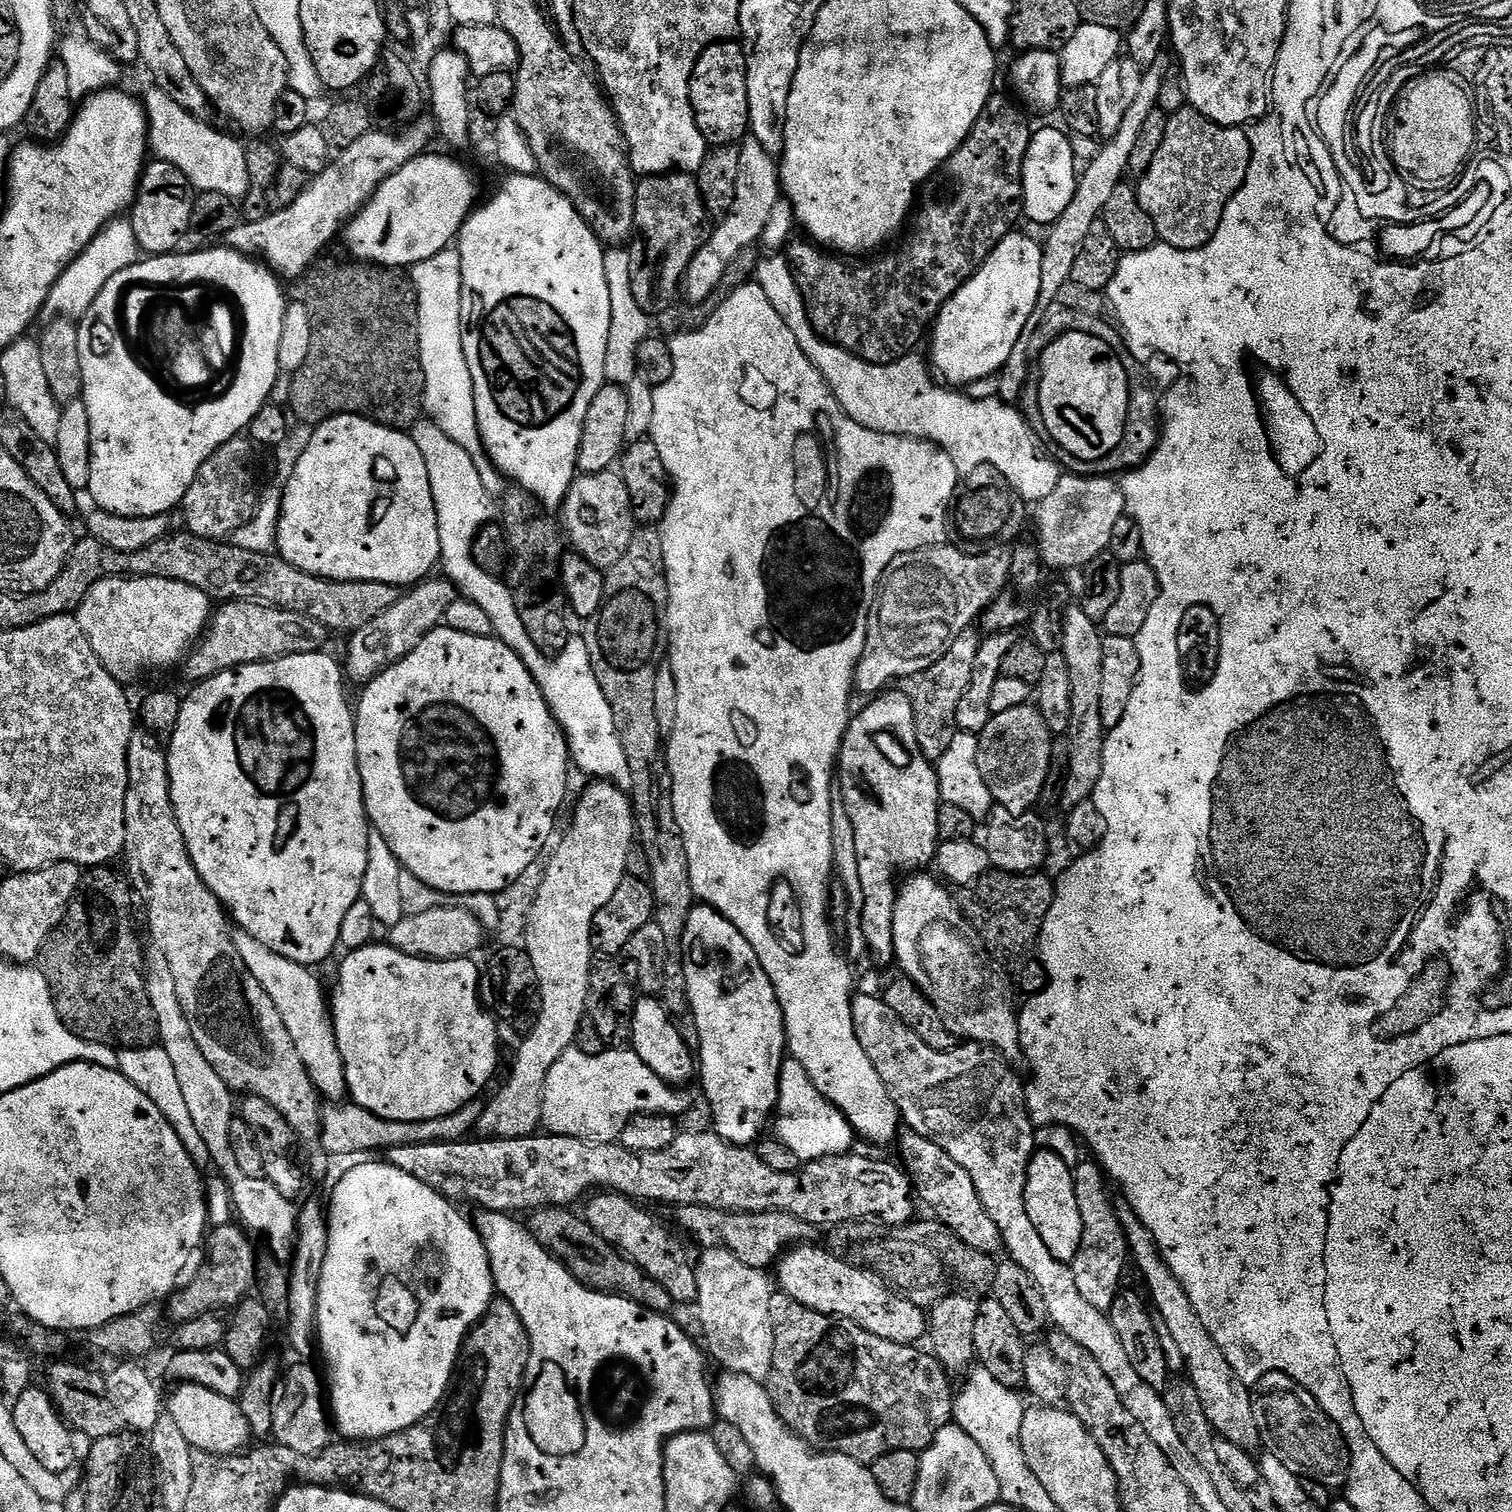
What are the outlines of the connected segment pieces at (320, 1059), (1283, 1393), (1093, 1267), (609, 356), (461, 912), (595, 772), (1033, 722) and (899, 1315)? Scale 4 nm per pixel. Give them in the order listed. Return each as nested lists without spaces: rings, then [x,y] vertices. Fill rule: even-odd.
[[[240,934],[235,937],[238,950],[254,978],[262,982],[262,990],[270,994],[270,1002],[278,1006],[278,1014],[282,1014],[282,1022],[286,1022],[286,1030],[290,1030],[290,1039],[298,1050],[298,1058],[306,1066],[317,1093],[328,1102],[340,1102],[348,1091],[344,1063],[340,1047],[336,1041],[336,1032],[332,1029],[330,1004],[324,1001],[324,988],[315,976],[311,967],[292,962],[290,958],[282,958],[270,946],[258,942],[254,937]]]
[[[1265,1372],[1259,1377],[1256,1392],[1251,1393],[1252,1409],[1260,1438],[1271,1455],[1281,1462],[1296,1476],[1308,1480],[1332,1482],[1336,1475],[1341,1475],[1346,1464],[1344,1438],[1336,1428],[1336,1423],[1316,1405],[1286,1374]]]
[[[1080,1162],[1074,1168],[1074,1175],[1078,1214],[1082,1216],[1082,1234],[1080,1249],[1070,1261],[1070,1267],[1078,1286],[1078,1294],[1082,1294],[1082,1298],[1086,1298],[1090,1306],[1107,1313],[1122,1288],[1120,1279],[1124,1276],[1124,1263],[1129,1263],[1130,1260],[1128,1241],[1124,1239],[1124,1229],[1120,1227],[1117,1209],[1112,1209],[1112,1204],[1108,1201],[1108,1192],[1104,1189],[1106,1176],[1100,1165],[1095,1162]]]
[[[622,246],[609,247],[604,254],[603,266],[606,273],[606,284],[610,291],[610,335],[606,344],[605,379],[611,384],[626,388],[630,382],[637,379],[636,350],[641,341],[649,335],[649,313],[644,312],[634,299],[630,283],[630,258],[628,251]]]
[[[450,903],[422,914],[405,916],[393,928],[387,929],[387,943],[411,956],[422,956],[429,960],[463,960],[471,957],[484,944],[486,929],[478,918],[463,906]]]
[[[570,638],[565,648],[548,660],[549,664],[542,665],[540,672],[538,668],[535,678],[564,730],[571,763],[592,776],[588,778],[608,780],[624,792],[631,793],[630,762],[626,762],[626,750],[622,750],[622,738],[618,738],[614,710],[610,710],[610,702],[606,702],[606,694],[602,694],[602,686],[598,686],[588,646],[587,639]]]
[[[1031,703],[1002,710],[988,719],[988,725],[978,734],[976,761],[988,793],[999,807],[1017,814],[1033,807],[1032,803],[1043,794],[1044,783],[1048,780],[1052,743],[1054,737],[1048,731],[1039,707]]]
[[[796,1246],[785,1251],[779,1257],[775,1265],[778,1288],[783,1295],[791,1297],[799,1304],[821,1312],[827,1316],[841,1316],[843,1320],[849,1320],[858,1325],[862,1330],[870,1334],[878,1334],[878,1338],[886,1338],[895,1344],[915,1345],[916,1340],[925,1339],[926,1336],[926,1312],[919,1308],[912,1300],[907,1300],[907,1295],[893,1290],[885,1284],[875,1272],[869,1272],[863,1268],[855,1268],[853,1264],[847,1264],[839,1256],[833,1254],[827,1247],[808,1248],[812,1246]]]

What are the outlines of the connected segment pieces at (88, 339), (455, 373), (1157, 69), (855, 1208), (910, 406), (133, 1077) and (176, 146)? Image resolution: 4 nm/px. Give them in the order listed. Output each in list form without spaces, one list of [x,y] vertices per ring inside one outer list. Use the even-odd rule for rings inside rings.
[[[221,246],[221,248],[204,248],[201,252],[184,251],[180,250],[166,256],[148,256],[134,266],[122,270],[122,274],[114,274],[114,278],[110,278],[110,282],[106,282],[106,286],[102,286],[102,294],[98,294],[98,298],[94,298],[94,306],[90,306],[90,310],[86,310],[86,314],[79,317],[78,320],[78,359],[82,361],[82,364],[140,364],[140,372],[148,360],[146,352],[150,348],[150,346],[146,346],[146,334],[166,332],[160,342],[160,350],[164,350],[164,354],[160,354],[160,358],[158,358],[158,364],[160,364],[160,370],[156,372],[158,378],[154,378],[156,386],[158,386],[156,390],[160,394],[160,396],[156,396],[158,404],[86,404],[90,413],[90,482],[86,492],[87,495],[92,495],[92,500],[96,503],[93,505],[102,512],[130,518],[146,518],[171,513],[171,508],[179,509],[183,505],[186,490],[190,490],[202,462],[206,462],[206,458],[210,458],[210,454],[214,454],[214,450],[218,450],[218,446],[230,442],[247,429],[254,414],[258,414],[258,410],[262,410],[262,406],[269,403],[276,380],[282,374],[278,362],[278,341],[282,339],[282,318],[286,314],[290,300],[289,297],[284,297],[284,288],[280,285],[281,277],[273,272],[267,264],[238,252],[235,248]],[[168,350],[174,350],[174,356],[170,358],[170,362],[172,362],[170,370],[168,370],[168,364],[162,364],[162,362],[168,362]],[[184,358],[194,358],[194,360],[202,360],[202,362],[192,364],[192,360],[190,360],[188,364],[178,364]],[[192,366],[196,370],[200,370],[200,368],[208,370],[210,384],[204,384],[204,380],[188,380],[188,378],[192,378],[188,372],[182,378],[180,372],[192,370]]]
[[[449,246],[434,254],[434,258],[426,258],[426,262],[411,265],[410,279],[420,301],[420,362],[426,377],[427,415],[470,454],[488,493],[494,498],[503,497],[506,478],[493,466],[484,449],[474,406],[474,382],[462,350],[462,258],[459,251]]]
[[[1162,54],[1149,68],[1143,69],[1142,86],[1138,86],[1138,94],[1128,101],[1126,114],[1122,114],[1122,124],[1113,136],[1103,141],[1096,156],[1083,165],[1076,181],[1076,193],[1066,206],[1066,210],[1047,229],[1048,237],[1043,237],[1042,247],[1042,284],[1040,290],[1040,304],[1048,306],[1053,303],[1062,290],[1062,286],[1070,283],[1074,270],[1074,258],[1082,246],[1082,238],[1086,238],[1090,226],[1094,226],[1101,219],[1106,201],[1114,195],[1114,186],[1118,186],[1124,179],[1124,172],[1129,171],[1130,154],[1134,154],[1134,146],[1138,142],[1138,134],[1142,134],[1142,126],[1150,114],[1157,111],[1158,94],[1162,90],[1162,82],[1169,79],[1167,55]]]
[[[707,1130],[708,1132],[684,1132],[681,1131],[675,1138],[674,1142],[670,1142],[670,1146],[666,1146],[666,1150],[654,1150],[653,1152],[635,1152],[629,1148],[623,1148],[618,1142],[609,1142],[607,1140],[583,1140],[582,1138],[574,1138],[573,1136],[553,1136],[551,1134],[533,1134],[531,1136],[523,1136],[522,1138],[510,1138],[509,1140],[498,1140],[495,1138],[479,1138],[480,1140],[468,1140],[469,1138],[461,1138],[459,1140],[430,1140],[424,1144],[402,1144],[397,1148],[387,1149],[387,1163],[392,1164],[398,1170],[406,1170],[406,1174],[410,1174],[414,1178],[418,1178],[418,1182],[426,1182],[426,1186],[430,1186],[436,1192],[441,1192],[449,1198],[457,1198],[461,1196],[464,1200],[469,1200],[472,1204],[477,1204],[477,1209],[485,1212],[507,1212],[509,1214],[520,1214],[526,1208],[527,1210],[535,1210],[538,1208],[550,1208],[553,1206],[572,1206],[572,1203],[583,1194],[587,1188],[596,1188],[592,1190],[607,1190],[615,1192],[617,1196],[627,1196],[629,1200],[644,1202],[643,1200],[657,1200],[660,1204],[672,1204],[671,1206],[679,1206],[681,1204],[693,1204],[694,1206],[710,1206],[718,1210],[726,1210],[727,1212],[789,1212],[791,1216],[796,1216],[800,1220],[805,1220],[807,1224],[819,1226],[819,1224],[828,1224],[827,1226],[835,1226],[844,1224],[850,1220],[862,1220],[865,1218],[875,1218],[877,1221],[886,1224],[906,1224],[913,1219],[912,1216],[912,1200],[914,1204],[914,1189],[903,1169],[895,1163],[887,1164],[884,1160],[871,1160],[868,1156],[856,1156],[857,1154],[845,1154],[843,1156],[822,1156],[817,1160],[810,1160],[801,1163],[800,1167],[795,1168],[792,1172],[775,1172],[770,1170],[770,1166],[766,1166],[766,1162],[762,1162],[762,1158],[758,1158],[758,1154],[751,1147],[743,1144],[731,1144],[720,1137],[715,1130]]]
[[[787,255],[766,256],[765,260],[763,257],[757,263],[755,283],[766,290],[770,306],[774,306],[774,310],[782,314],[786,326],[794,330],[794,338],[798,338],[802,354],[814,362],[818,374],[822,374],[842,410],[846,410],[854,422],[879,432],[930,440],[938,444],[960,470],[979,463],[995,464],[997,470],[1012,482],[1013,488],[1019,491],[1024,502],[1039,502],[1050,494],[1050,490],[1054,490],[1054,486],[1058,486],[1061,465],[1056,465],[1048,456],[1036,456],[1036,440],[1027,422],[1012,409],[1015,407],[1011,403],[999,398],[975,400],[972,396],[963,396],[960,393],[963,391],[941,386],[934,379],[929,365],[925,361],[923,364],[916,354],[901,356],[892,364],[871,364],[825,340],[810,322]]]
[[[162,1046],[122,1048],[119,1049],[119,1054],[118,1071],[130,1082],[134,1082],[134,1086],[138,1086],[138,1090],[142,1090],[142,1094],[146,1094],[146,1098],[150,1098],[150,1102],[154,1102],[154,1106],[158,1106],[158,1110],[162,1110],[166,1122],[170,1122],[170,1126],[178,1134],[182,1146],[186,1146],[196,1167],[201,1170],[207,1169],[206,1166],[209,1167],[212,1164],[210,1152],[206,1150],[206,1142],[202,1142],[198,1130],[194,1130],[194,1122],[188,1120],[190,1114],[186,1102],[182,1099],[182,1090],[178,1087],[178,1078],[174,1074],[174,1065],[170,1062],[170,1054],[166,1054],[166,1050]]]
[[[152,86],[142,96],[144,113],[148,115],[148,142],[155,159],[173,164],[200,192],[226,194],[231,200],[240,202],[248,192],[250,174],[246,170],[245,145],[232,136],[219,132],[208,125],[207,119],[192,116],[170,94]]]

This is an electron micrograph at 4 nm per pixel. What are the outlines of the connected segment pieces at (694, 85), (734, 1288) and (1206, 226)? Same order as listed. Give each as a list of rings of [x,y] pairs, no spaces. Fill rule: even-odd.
[[[736,42],[712,44],[698,58],[692,71],[690,86],[690,102],[694,110],[694,118],[698,122],[698,130],[702,130],[702,138],[706,138],[709,146],[736,146],[749,135],[748,126],[748,72],[744,68],[746,58],[743,47]]]
[[[705,1248],[695,1265],[696,1294],[694,1304],[700,1307],[704,1323],[707,1351],[721,1364],[724,1372],[746,1374],[761,1382],[767,1381],[772,1369],[776,1327],[772,1324],[774,1284],[759,1268],[751,1268],[728,1248]]]
[[[1191,106],[1168,116],[1166,134],[1148,168],[1135,185],[1136,197],[1150,214],[1157,237],[1171,248],[1194,250],[1211,245],[1230,198],[1250,170],[1250,142],[1243,127],[1227,128],[1210,122]]]

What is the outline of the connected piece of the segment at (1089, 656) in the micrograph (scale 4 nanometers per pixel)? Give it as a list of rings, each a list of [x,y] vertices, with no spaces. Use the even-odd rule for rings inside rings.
[[[1072,606],[1063,613],[1060,651],[1070,670],[1070,726],[1068,740],[1068,777],[1064,780],[1065,805],[1081,804],[1089,799],[1102,774],[1102,754],[1106,729],[1102,722],[1102,642],[1104,636],[1086,610]]]

